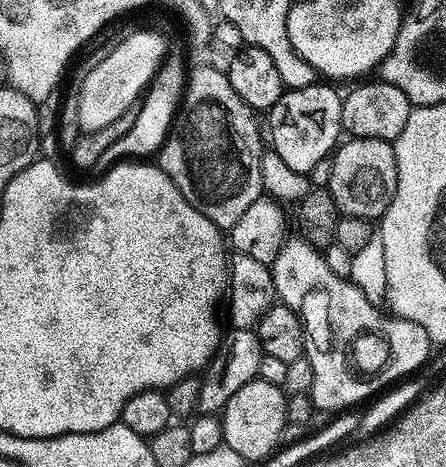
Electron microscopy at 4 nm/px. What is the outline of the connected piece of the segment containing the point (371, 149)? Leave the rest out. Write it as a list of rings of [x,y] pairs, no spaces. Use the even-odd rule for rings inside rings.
[[[350,136],[333,151],[332,157],[334,163],[328,189],[339,215],[381,220],[398,187],[398,165],[393,145],[384,139]]]

